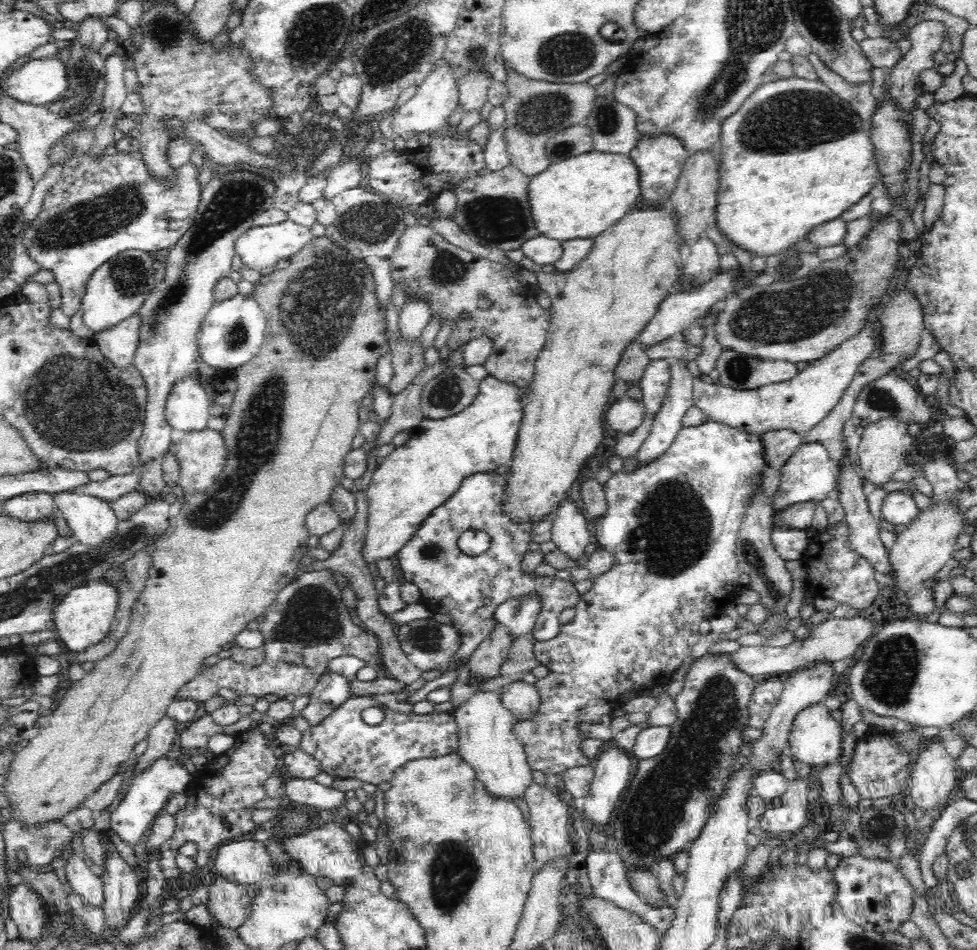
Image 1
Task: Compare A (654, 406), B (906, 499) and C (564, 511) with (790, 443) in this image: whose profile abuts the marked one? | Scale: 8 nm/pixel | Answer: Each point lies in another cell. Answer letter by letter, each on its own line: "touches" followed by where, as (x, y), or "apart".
A: apart
B: apart
C: apart

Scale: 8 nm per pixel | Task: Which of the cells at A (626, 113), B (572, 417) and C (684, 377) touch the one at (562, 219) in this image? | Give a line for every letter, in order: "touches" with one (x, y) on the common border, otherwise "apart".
A: touches (611, 152)
B: touches (618, 218)
C: apart

